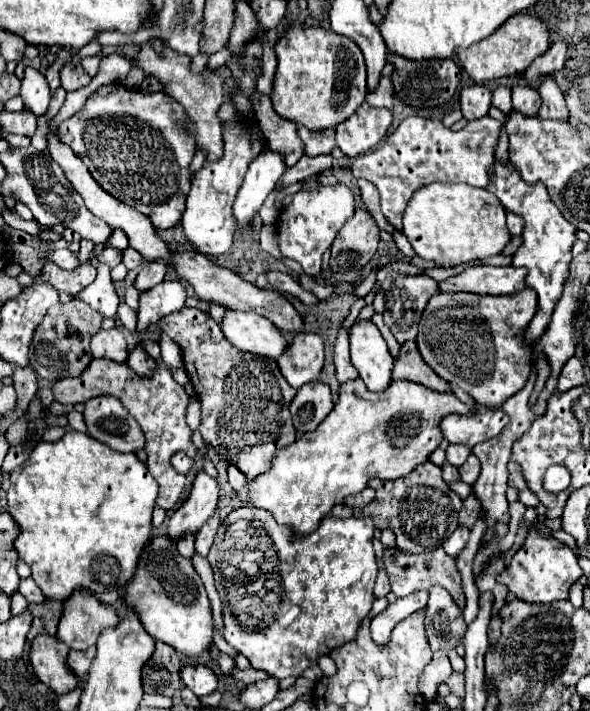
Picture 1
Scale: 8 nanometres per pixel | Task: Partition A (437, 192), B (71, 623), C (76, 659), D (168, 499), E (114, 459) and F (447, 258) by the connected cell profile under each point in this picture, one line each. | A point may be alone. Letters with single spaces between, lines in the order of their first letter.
A F
B
C
D
E

